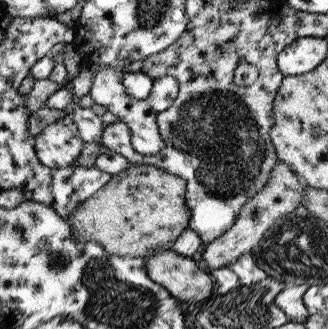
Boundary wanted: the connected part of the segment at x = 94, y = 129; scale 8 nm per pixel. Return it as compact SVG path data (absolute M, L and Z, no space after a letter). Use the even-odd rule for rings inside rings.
M63 79L62 86L71 93L67 111L71 115L73 123L75 123L79 137L83 142L99 144L104 130L101 125L101 118L95 115L91 108L81 108L77 105L78 98L76 98L72 90L71 79Z

